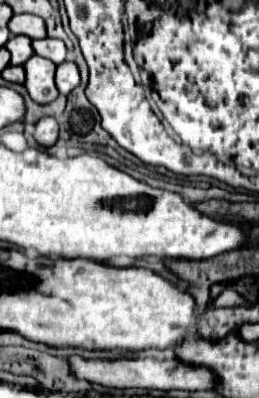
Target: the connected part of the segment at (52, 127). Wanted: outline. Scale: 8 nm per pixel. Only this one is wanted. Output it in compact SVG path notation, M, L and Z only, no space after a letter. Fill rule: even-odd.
M50 116L40 118L36 124L36 130L34 130L34 140L44 148L54 146L54 142L58 140L58 122Z

